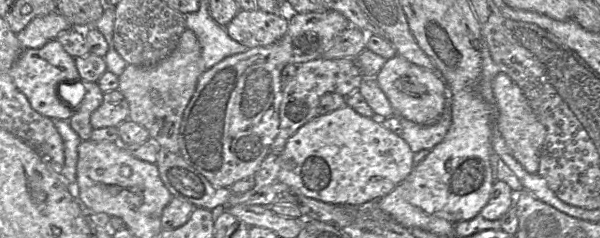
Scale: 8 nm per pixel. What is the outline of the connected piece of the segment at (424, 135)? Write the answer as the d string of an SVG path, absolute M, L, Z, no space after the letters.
M448 94L448 107L445 108L443 114L436 122L429 125L419 125L403 117L400 117L399 119L401 121L401 125L403 128L403 133L401 137L408 143L414 154L419 152L420 150L431 150L440 142L442 142L452 122L452 116L449 109L449 94Z

